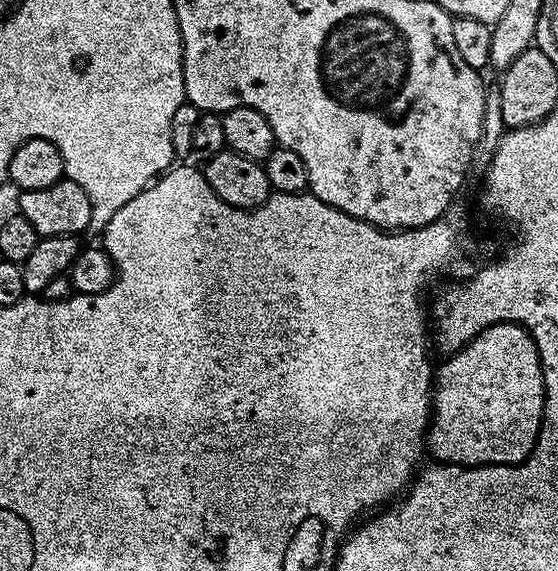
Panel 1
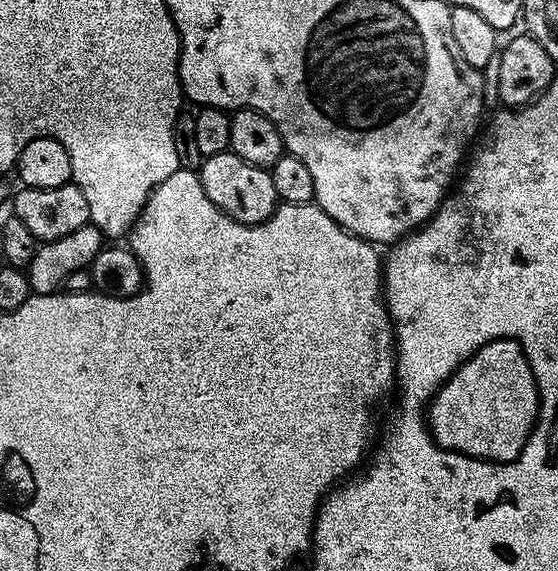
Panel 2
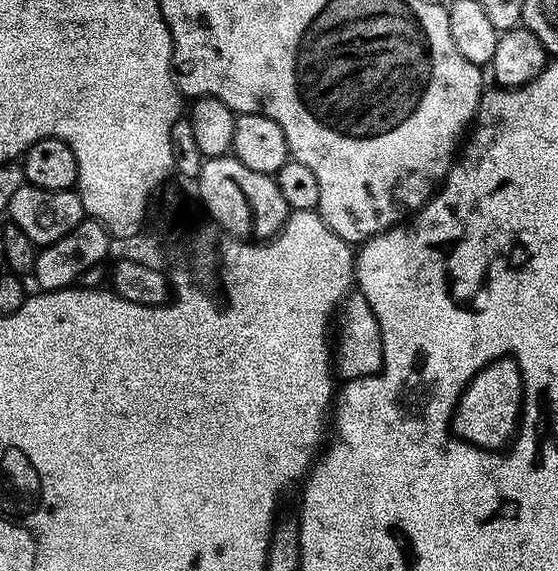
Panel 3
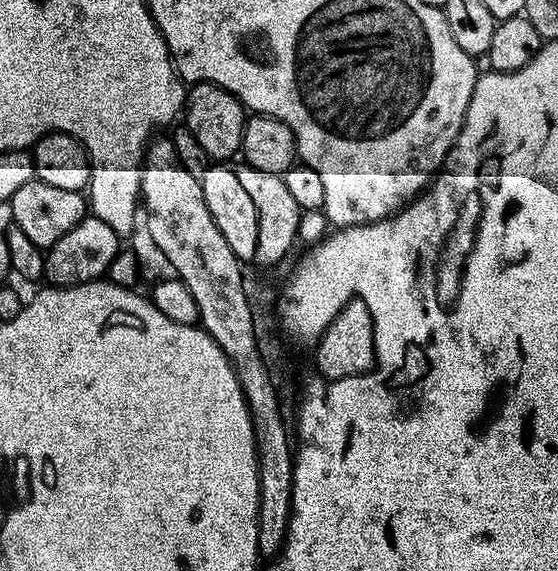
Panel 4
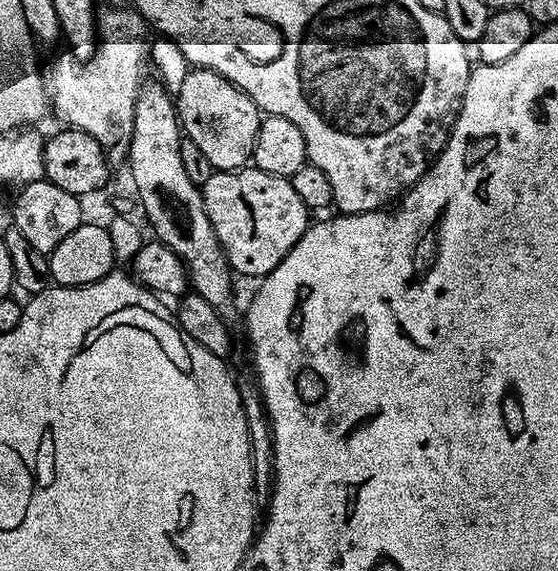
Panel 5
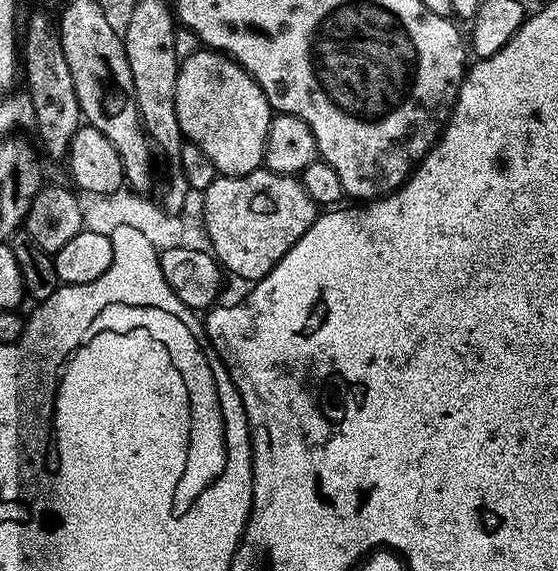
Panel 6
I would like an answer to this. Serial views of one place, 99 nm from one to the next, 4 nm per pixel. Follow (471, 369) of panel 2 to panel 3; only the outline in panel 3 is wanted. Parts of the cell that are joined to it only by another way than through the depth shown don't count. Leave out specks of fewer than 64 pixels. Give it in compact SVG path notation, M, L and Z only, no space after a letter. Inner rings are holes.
M510 356L500 357L480 370L460 396L452 413L453 433L468 444L478 445L488 451L499 451L515 437L522 409L520 368Z

